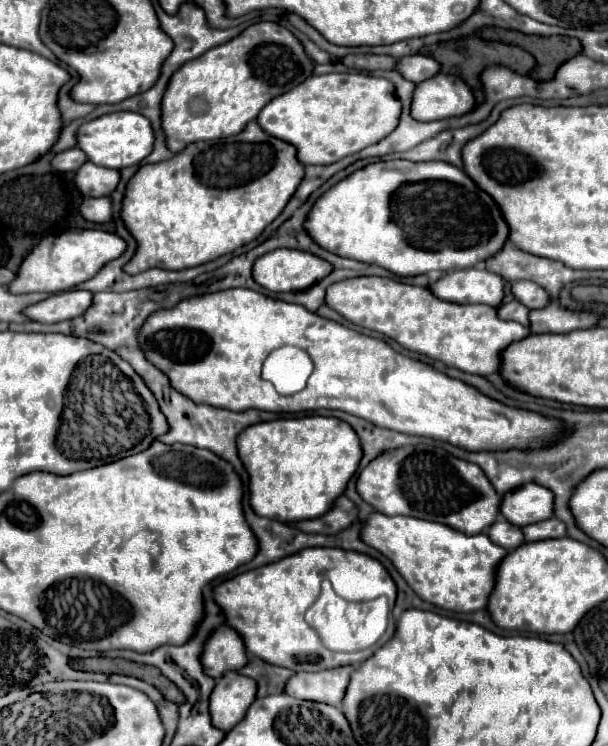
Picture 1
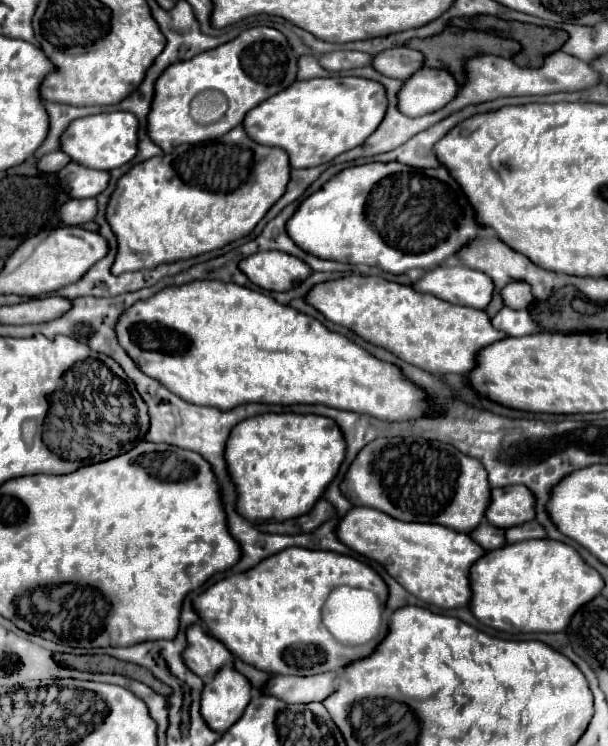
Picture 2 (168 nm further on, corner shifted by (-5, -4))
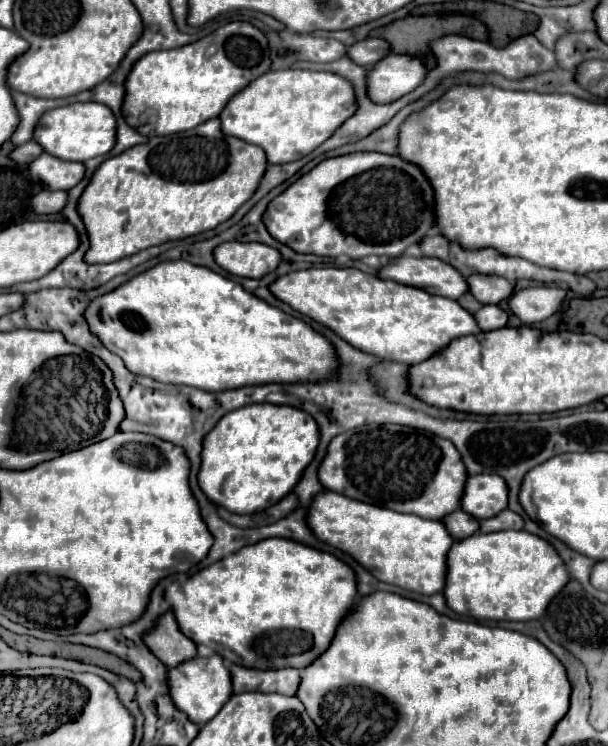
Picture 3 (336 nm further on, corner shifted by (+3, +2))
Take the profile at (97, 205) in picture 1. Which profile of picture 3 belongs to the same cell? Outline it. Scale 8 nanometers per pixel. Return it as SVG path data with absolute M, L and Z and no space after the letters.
M41 190L31 198L31 206L37 214L59 214L67 204L67 192Z

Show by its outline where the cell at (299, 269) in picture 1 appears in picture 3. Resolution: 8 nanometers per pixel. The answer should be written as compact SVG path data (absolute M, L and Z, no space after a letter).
M225 242L215 248L215 262L243 278L263 278L281 264L281 252L259 242Z

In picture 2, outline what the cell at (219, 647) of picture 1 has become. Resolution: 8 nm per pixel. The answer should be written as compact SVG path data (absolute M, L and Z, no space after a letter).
M199 622L187 626L185 634L187 648L183 650L181 658L185 666L199 678L213 676L231 658L231 654L227 654L227 648L219 640L211 638Z

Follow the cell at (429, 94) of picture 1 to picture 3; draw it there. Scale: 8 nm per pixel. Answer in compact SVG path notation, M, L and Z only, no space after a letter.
M389 54L369 72L369 98L381 104L395 102L421 86L425 76L427 68L421 60L413 56Z

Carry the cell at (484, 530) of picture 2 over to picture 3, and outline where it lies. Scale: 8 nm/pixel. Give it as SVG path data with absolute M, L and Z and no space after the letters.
M455 510L447 518L443 518L443 522L455 540L465 540L479 532L479 520L463 510Z

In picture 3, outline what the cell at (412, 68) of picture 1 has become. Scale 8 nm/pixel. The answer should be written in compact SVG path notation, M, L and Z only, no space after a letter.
M367 38L363 42L357 42L353 46L349 46L347 56L359 64L359 66L375 66L375 62L383 60L387 54L391 54L391 46L389 42L381 40L381 38Z

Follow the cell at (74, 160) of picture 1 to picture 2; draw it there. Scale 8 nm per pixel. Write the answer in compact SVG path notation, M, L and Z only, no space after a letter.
M49 152L43 158L39 158L37 168L41 172L59 172L59 168L63 168L67 164L67 156L63 156L63 152Z

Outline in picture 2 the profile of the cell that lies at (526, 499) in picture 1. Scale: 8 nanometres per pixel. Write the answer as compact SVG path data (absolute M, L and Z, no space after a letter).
M523 486L493 488L485 518L497 528L511 528L533 520L535 512L531 512L531 504L535 504L535 500L531 500L531 492L527 492Z

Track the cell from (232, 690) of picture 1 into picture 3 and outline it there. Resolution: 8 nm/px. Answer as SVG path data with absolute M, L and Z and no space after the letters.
M213 654L209 658L197 656L191 662L183 662L181 666L169 668L169 686L175 706L183 710L191 718L191 722L199 726L215 718L215 714L219 714L219 710L223 708L223 702L227 702L227 698L233 694L229 670L219 654Z

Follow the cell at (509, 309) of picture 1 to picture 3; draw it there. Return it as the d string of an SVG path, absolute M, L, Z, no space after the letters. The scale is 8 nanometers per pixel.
M483 306L475 314L475 320L483 332L489 332L489 330L497 330L497 328L507 326L507 312L501 310L499 306Z

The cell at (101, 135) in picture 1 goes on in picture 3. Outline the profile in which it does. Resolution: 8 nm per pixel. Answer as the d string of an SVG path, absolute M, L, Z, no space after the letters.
M77 102L49 110L41 116L35 128L35 140L43 146L45 152L61 160L85 162L95 156L105 156L115 146L115 116L109 106L99 102Z

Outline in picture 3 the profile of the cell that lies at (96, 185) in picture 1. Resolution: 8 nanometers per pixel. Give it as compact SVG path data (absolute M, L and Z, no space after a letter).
M41 154L29 164L31 178L45 184L47 190L71 190L85 176L81 162L63 162L51 154Z

